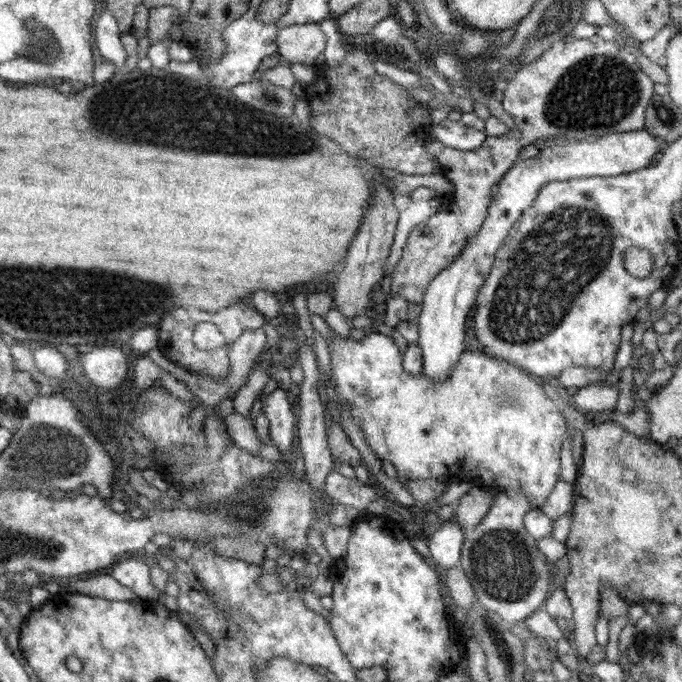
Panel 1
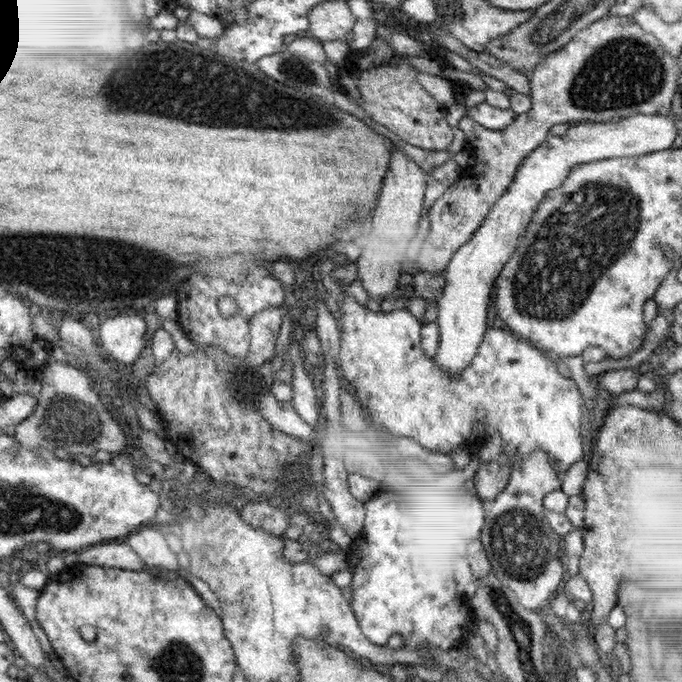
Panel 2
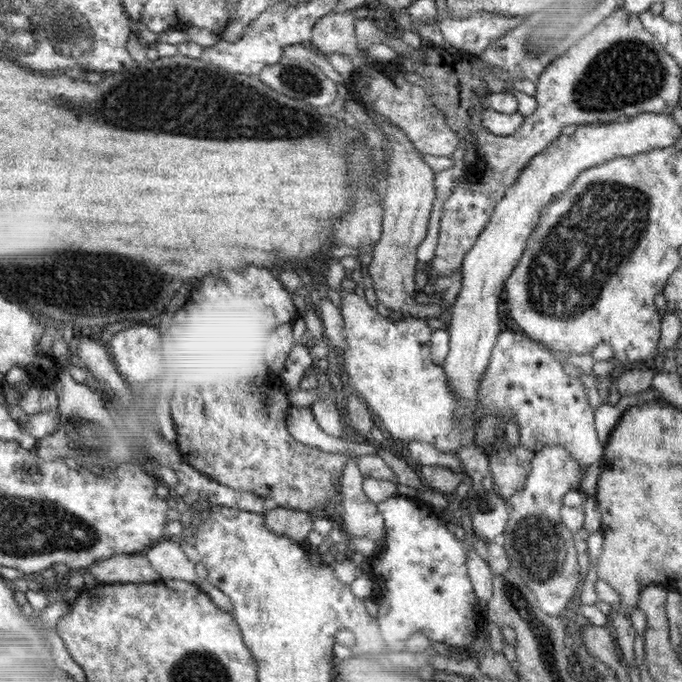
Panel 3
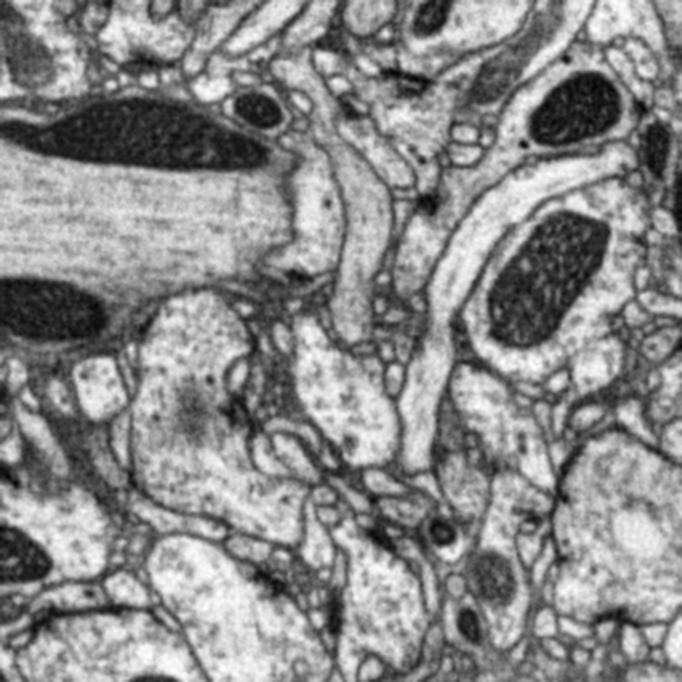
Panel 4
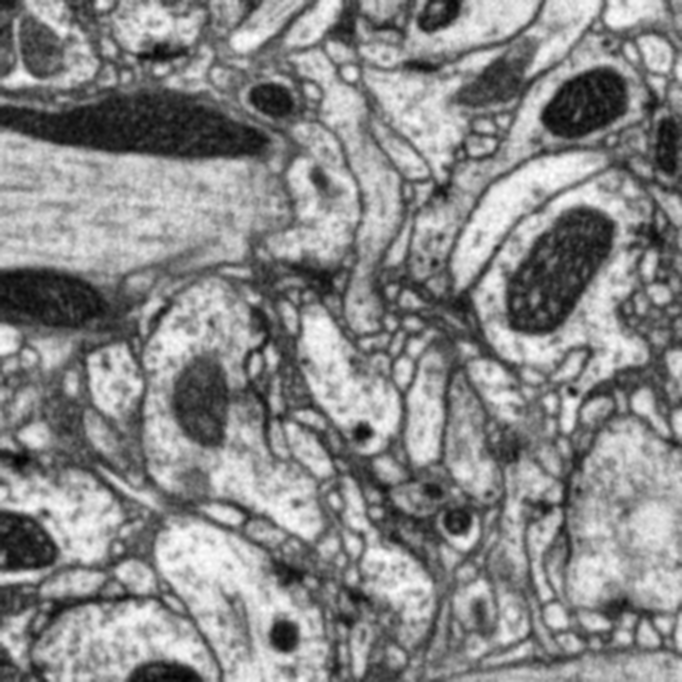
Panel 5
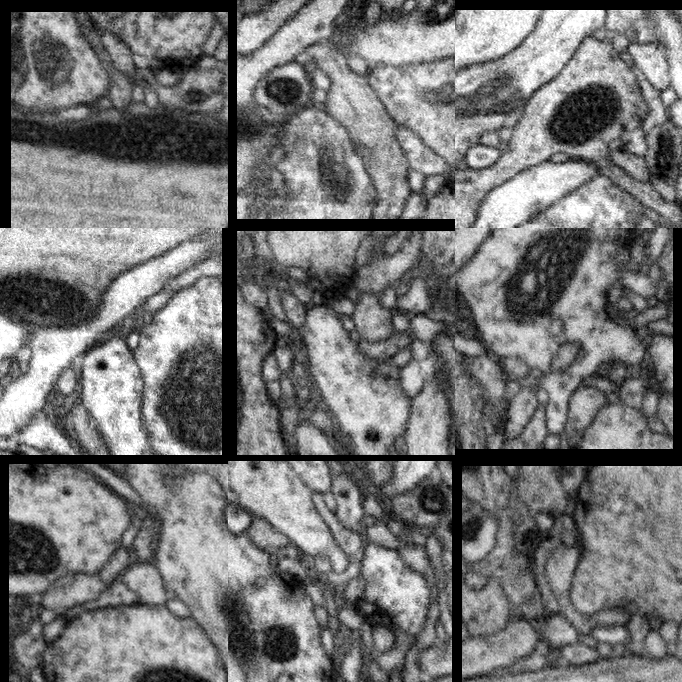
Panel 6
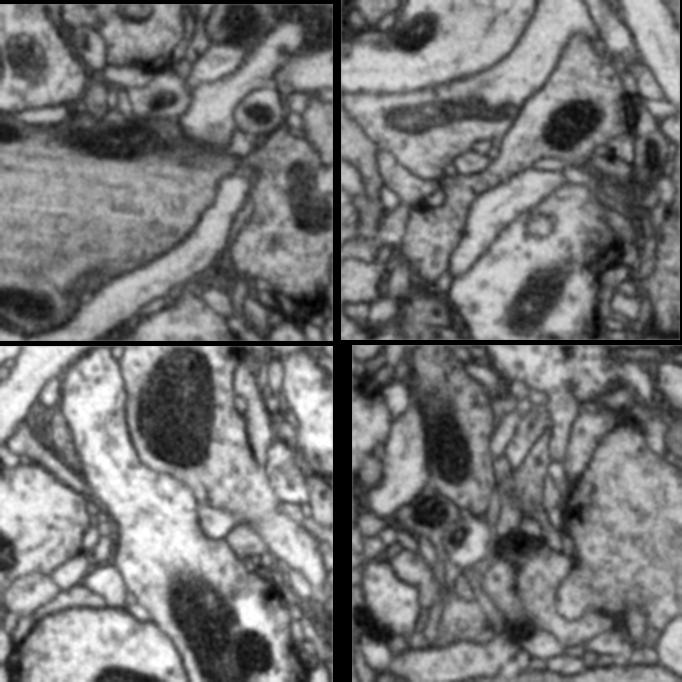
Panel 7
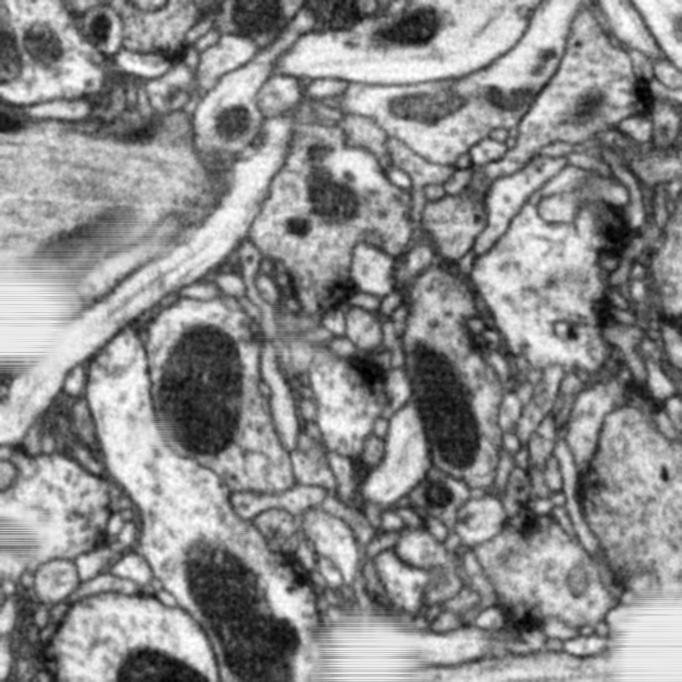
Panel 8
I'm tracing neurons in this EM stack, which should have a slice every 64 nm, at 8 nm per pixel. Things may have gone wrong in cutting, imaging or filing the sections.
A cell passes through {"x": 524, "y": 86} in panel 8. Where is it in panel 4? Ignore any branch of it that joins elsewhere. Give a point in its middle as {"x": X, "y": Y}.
{"x": 417, "y": 115}

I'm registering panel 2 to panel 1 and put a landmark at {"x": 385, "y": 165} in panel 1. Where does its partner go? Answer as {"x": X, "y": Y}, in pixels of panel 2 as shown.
{"x": 410, "y": 140}

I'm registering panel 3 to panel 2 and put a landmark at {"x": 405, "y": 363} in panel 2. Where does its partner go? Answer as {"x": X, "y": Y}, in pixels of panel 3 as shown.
{"x": 417, "y": 369}

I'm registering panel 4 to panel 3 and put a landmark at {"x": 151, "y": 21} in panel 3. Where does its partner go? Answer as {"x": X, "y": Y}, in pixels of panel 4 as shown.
{"x": 109, "y": 49}

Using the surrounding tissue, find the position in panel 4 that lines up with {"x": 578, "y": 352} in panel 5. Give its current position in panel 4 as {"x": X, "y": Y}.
{"x": 567, "y": 362}

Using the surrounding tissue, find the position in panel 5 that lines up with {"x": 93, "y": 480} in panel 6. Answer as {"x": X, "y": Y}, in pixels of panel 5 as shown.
{"x": 84, "y": 472}

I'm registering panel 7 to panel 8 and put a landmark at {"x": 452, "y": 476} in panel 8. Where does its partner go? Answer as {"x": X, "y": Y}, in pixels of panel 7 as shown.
{"x": 445, "y": 494}

